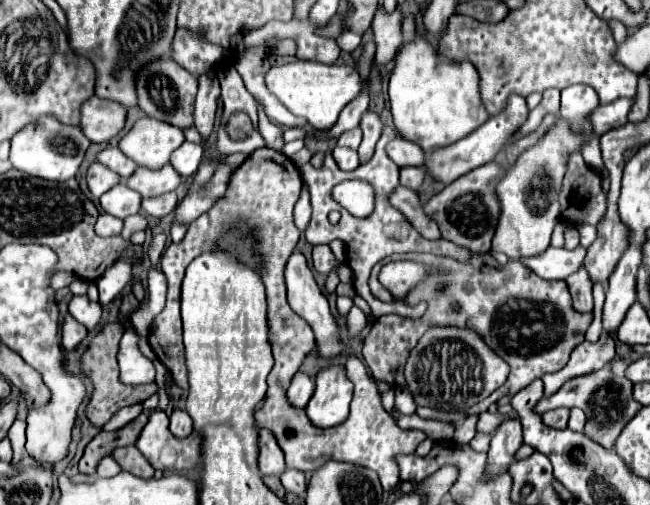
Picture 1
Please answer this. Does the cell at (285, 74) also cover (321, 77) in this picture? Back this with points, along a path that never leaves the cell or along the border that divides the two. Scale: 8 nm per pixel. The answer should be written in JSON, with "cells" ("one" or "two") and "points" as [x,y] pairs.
{"cells":"one","points":[[288,77]]}

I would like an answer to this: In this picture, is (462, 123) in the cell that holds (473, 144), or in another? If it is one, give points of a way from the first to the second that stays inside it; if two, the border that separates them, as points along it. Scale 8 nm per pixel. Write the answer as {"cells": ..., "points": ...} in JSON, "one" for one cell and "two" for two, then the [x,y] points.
{"cells":"two","points":[[433,152],[437,148],[453,145],[460,141],[461,138],[467,137],[470,133],[476,131],[478,127],[486,123],[491,116]]}

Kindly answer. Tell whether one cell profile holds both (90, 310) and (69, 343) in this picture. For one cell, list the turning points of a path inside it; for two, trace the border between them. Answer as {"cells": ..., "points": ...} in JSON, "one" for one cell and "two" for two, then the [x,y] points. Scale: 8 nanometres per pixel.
{"cells":"two","points":[[69,312],[73,315],[73,318],[76,319],[78,323],[84,325],[84,327],[86,327],[87,330]]}

